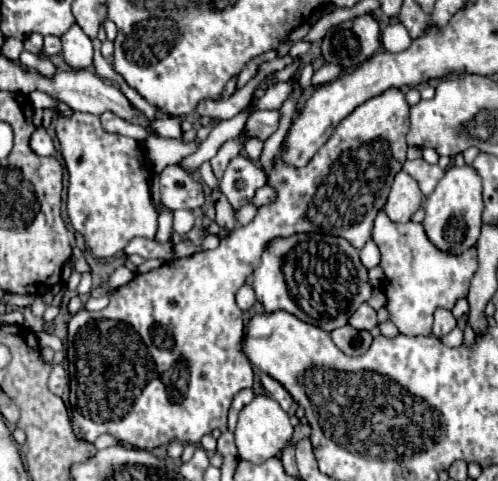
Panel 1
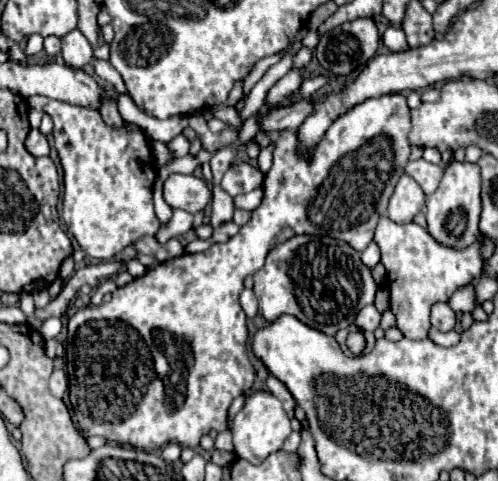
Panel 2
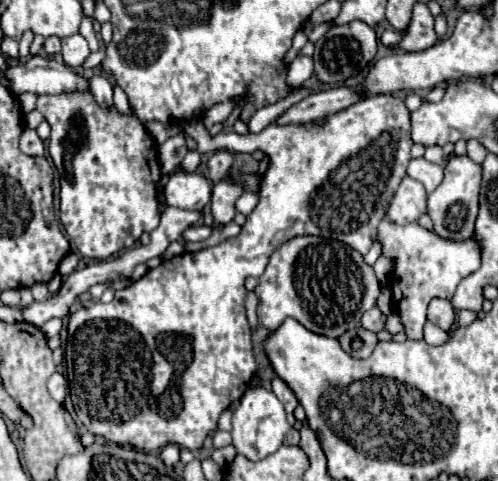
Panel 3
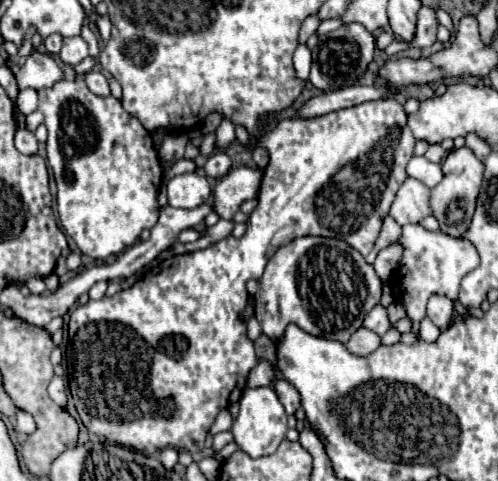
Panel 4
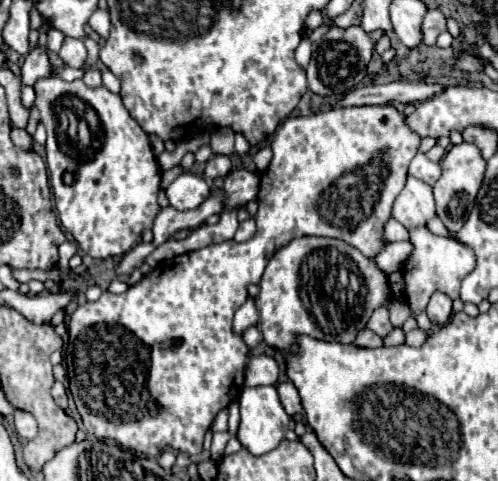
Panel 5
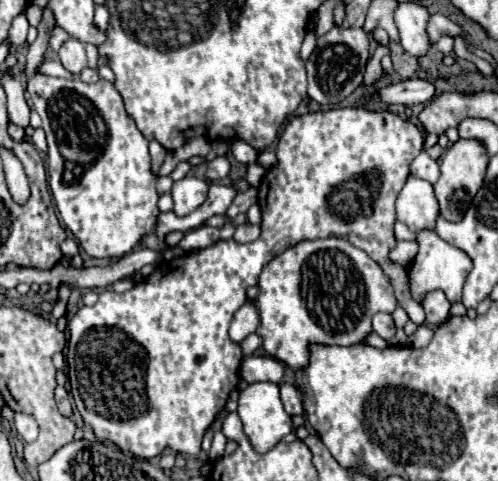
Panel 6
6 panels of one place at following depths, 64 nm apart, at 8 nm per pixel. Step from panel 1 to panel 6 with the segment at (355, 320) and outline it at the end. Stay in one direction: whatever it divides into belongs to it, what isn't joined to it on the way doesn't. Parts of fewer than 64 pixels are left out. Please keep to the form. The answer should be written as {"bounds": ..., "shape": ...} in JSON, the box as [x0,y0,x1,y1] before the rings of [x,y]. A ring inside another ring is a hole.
{"bounds":[372,312,396,336],"shape":[[[380,312],[380,314],[376,314],[374,318],[372,318],[372,328],[374,328],[374,332],[378,334],[378,336],[394,336],[394,332],[396,332],[396,326],[394,326],[394,320],[392,320],[392,316],[390,314],[384,314],[384,312]]]}

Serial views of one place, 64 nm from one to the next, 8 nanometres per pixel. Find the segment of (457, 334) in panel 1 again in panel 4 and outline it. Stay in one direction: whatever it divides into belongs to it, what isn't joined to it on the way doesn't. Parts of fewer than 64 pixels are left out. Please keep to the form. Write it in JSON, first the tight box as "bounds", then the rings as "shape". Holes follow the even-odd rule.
{"bounds":[418,318,440,342],"shape":[[[422,318],[418,332],[420,332],[420,338],[426,342],[432,342],[432,340],[436,340],[436,336],[440,336],[440,328],[436,328],[430,318]]]}

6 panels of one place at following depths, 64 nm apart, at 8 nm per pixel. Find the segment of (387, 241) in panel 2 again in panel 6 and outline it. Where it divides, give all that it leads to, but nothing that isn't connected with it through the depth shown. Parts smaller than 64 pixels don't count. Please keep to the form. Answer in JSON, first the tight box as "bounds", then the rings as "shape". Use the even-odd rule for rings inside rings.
{"bounds":[408,230,472,304],"shape":[[[432,230],[418,232],[416,240],[420,244],[420,250],[418,250],[416,258],[412,260],[412,264],[408,266],[408,278],[410,278],[412,296],[420,302],[426,292],[430,292],[430,290],[442,290],[452,304],[460,302],[462,300],[462,288],[464,288],[466,276],[472,270],[472,260],[468,260],[468,254],[462,252],[460,248],[444,242]]]}

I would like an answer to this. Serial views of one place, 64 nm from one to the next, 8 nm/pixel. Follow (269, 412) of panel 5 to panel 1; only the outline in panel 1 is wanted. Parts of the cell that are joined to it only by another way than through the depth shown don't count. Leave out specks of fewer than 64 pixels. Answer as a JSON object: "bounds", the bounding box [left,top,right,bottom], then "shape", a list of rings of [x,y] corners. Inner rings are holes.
{"bounds":[234,394,294,464],"shape":[[[258,394],[258,396],[254,396],[254,400],[248,406],[242,408],[242,412],[238,416],[238,426],[234,430],[238,456],[252,464],[262,464],[264,460],[268,460],[272,456],[280,456],[282,448],[290,442],[292,432],[294,432],[294,428],[290,424],[290,418],[280,408],[280,404],[266,394]]]}

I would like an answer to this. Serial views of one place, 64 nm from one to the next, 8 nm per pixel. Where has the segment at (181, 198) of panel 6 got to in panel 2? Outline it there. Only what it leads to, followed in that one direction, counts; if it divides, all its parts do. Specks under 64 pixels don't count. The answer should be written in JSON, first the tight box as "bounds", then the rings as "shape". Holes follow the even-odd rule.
{"bounds":[164,174,210,212],"shape":[[[170,174],[164,184],[164,200],[170,208],[182,208],[186,212],[200,212],[210,202],[206,180],[194,174]]]}

